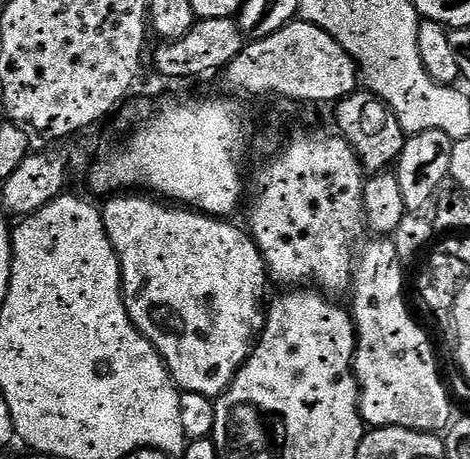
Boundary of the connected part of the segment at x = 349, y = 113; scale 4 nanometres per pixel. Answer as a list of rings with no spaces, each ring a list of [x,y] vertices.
[[[359,88],[356,93],[336,103],[335,110],[336,129],[351,144],[361,161],[362,171],[369,176],[388,171],[400,158],[407,137],[393,109],[377,95],[370,94],[368,89]]]

